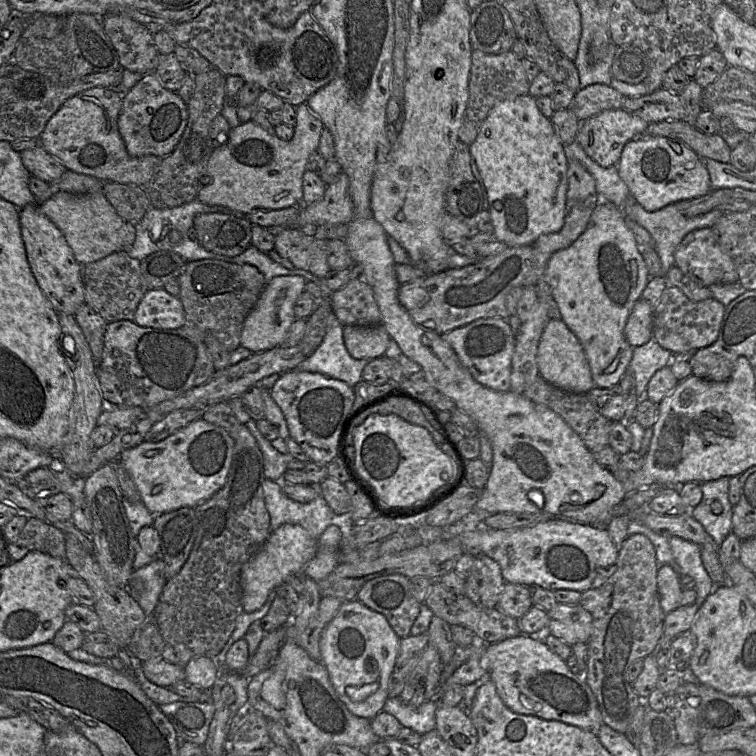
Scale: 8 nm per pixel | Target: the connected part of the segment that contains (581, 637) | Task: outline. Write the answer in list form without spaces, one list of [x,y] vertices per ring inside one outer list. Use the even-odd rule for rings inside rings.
[[[557,603],[548,611],[548,633],[573,646],[586,643],[592,632],[592,615],[581,605]]]

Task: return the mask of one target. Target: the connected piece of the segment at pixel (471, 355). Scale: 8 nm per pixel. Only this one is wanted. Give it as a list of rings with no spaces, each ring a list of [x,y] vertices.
[[[481,318],[441,335],[456,352],[461,364],[483,386],[498,392],[510,391],[515,337],[508,319]]]

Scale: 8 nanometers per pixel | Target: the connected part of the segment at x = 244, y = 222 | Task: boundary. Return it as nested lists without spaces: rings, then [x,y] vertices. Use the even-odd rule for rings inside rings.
[[[200,213],[194,217],[188,235],[208,251],[234,257],[251,245],[252,225],[247,218],[231,214]]]

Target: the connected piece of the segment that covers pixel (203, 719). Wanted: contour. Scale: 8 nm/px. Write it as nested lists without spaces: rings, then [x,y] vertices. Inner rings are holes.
[[[178,701],[158,706],[175,728],[178,738],[196,745],[204,745],[215,711],[210,701]]]

